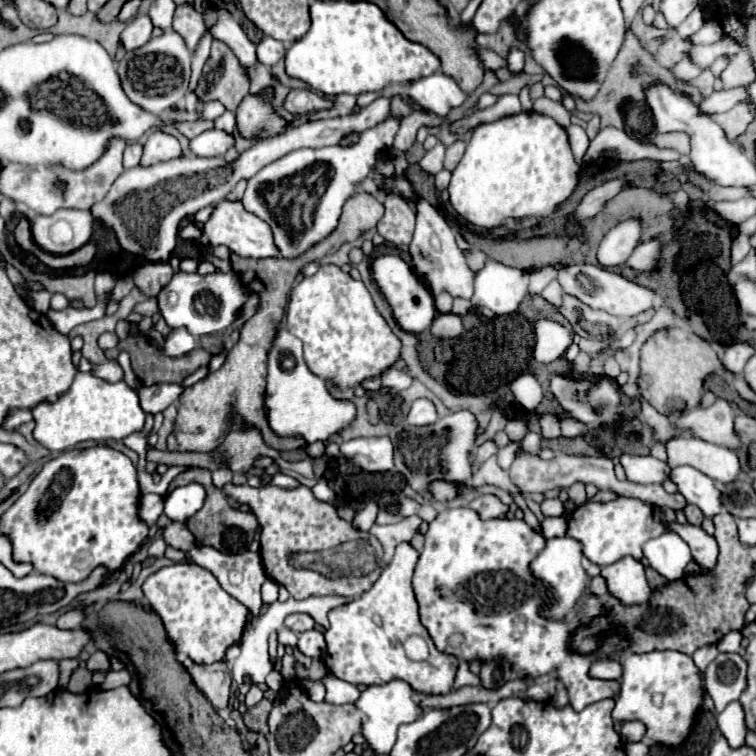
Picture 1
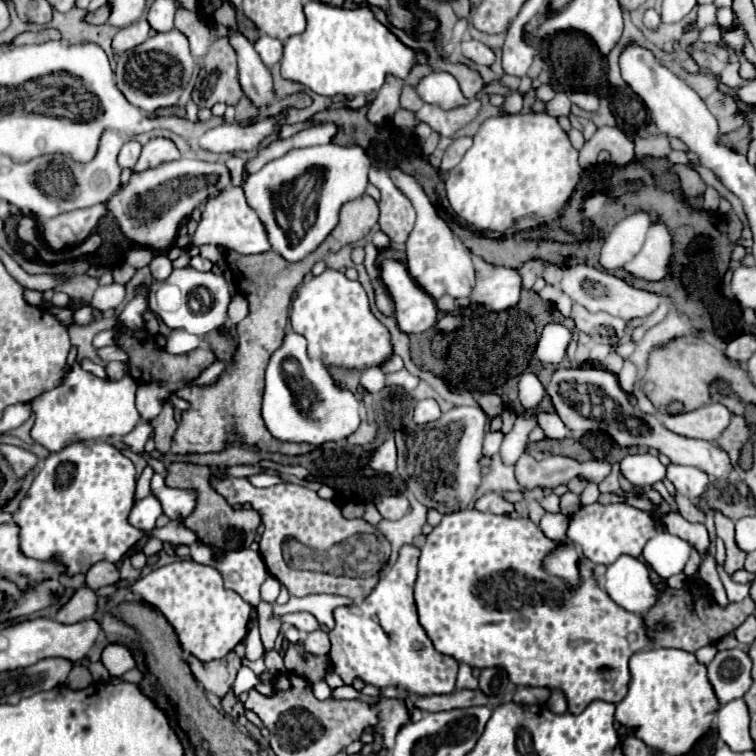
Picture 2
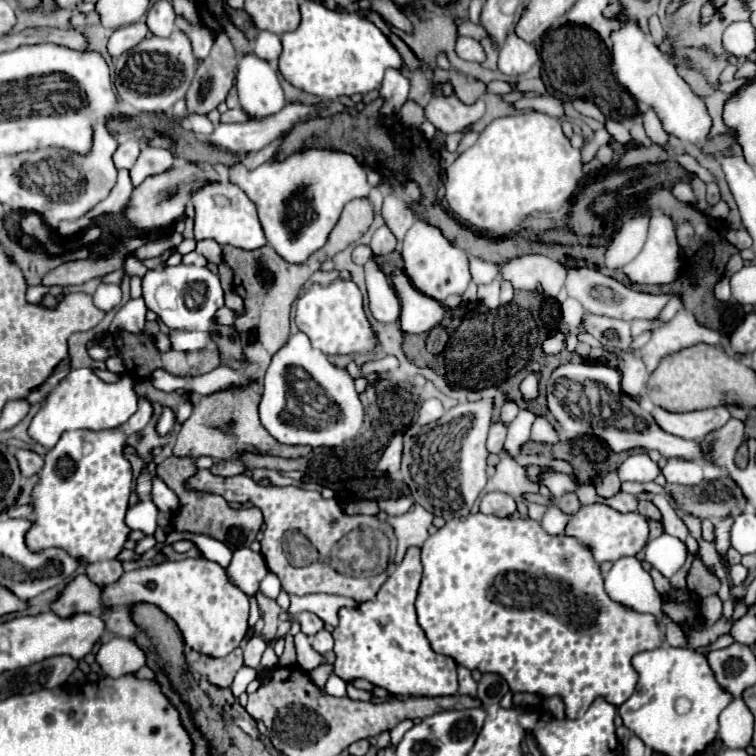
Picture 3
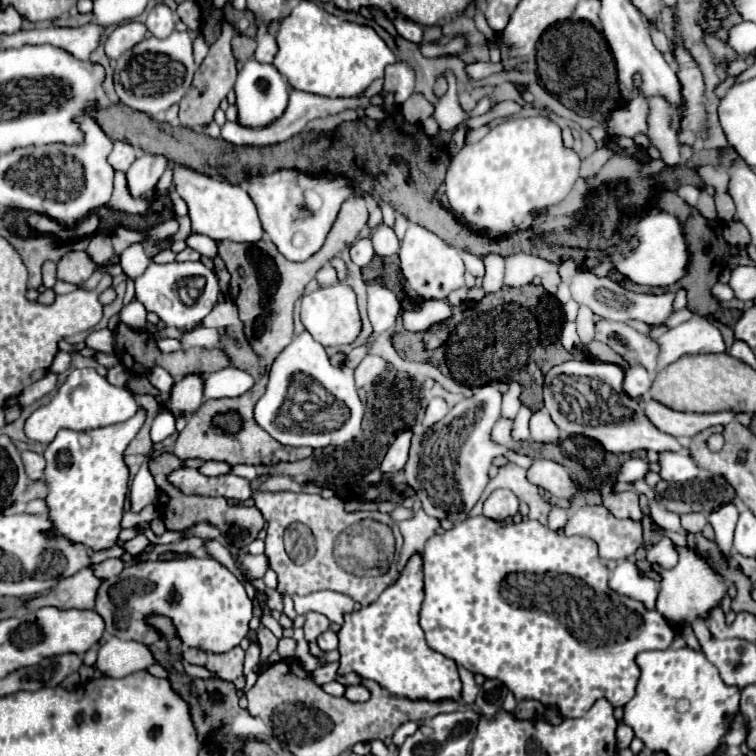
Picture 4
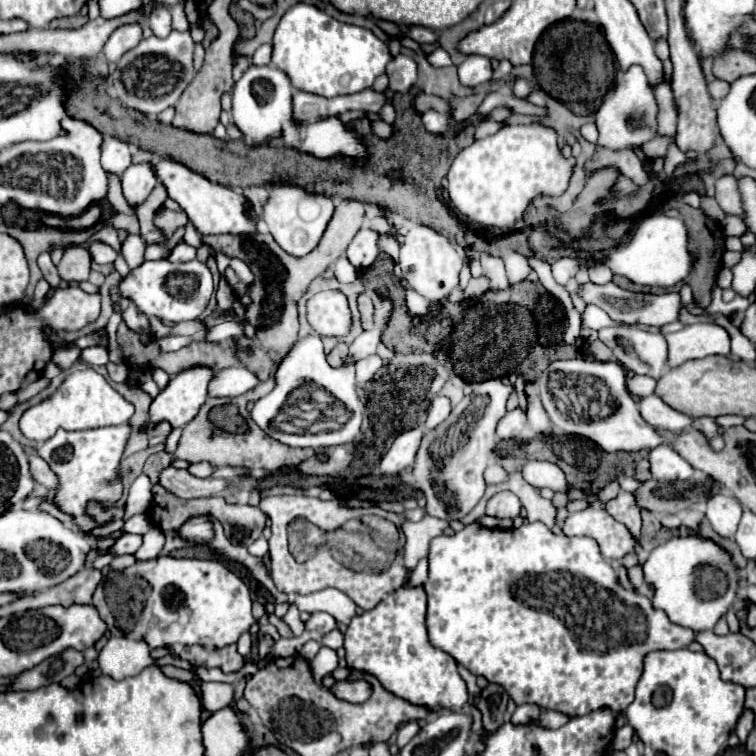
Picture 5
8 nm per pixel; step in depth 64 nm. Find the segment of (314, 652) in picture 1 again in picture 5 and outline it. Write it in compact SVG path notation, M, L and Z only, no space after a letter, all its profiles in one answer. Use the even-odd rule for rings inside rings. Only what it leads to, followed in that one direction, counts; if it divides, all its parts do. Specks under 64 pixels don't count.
M338 628L332 630L332 632L328 632L328 634L322 638L322 646L328 646L328 648L332 648L332 650L342 648L342 642L344 642L344 634L342 634Z

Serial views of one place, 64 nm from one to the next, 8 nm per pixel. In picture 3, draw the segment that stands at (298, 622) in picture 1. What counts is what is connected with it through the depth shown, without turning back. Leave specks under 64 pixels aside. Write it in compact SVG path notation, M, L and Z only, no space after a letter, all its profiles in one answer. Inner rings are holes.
M302 612L302 614L298 614L298 616L292 618L292 620L298 620L298 622L300 622L300 630L302 630L306 636L314 636L318 630L324 628L324 622L322 622L316 614L312 614L312 612Z

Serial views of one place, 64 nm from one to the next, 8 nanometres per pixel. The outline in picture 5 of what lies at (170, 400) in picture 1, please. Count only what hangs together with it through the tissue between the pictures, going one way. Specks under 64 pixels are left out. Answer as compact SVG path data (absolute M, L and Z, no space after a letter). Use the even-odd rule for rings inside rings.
M130 424L80 430L80 432L68 432L60 428L50 440L46 440L44 444L36 448L38 456L42 456L48 462L48 466L58 478L56 496L52 498L54 506L60 512L72 516L70 526L86 536L92 536L94 528L106 526L106 522L94 520L86 512L88 502L98 502L104 508L112 508L122 496L122 482L118 476L118 466L120 466L120 458L126 448L126 442L130 438L130 432L132 432Z

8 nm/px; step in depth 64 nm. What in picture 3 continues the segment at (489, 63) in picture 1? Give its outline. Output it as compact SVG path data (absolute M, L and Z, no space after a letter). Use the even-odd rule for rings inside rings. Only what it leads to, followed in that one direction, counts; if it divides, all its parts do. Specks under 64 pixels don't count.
M460 36L456 40L456 54L464 60L472 60L472 62L484 62L486 60L486 52L482 48L482 44L474 38L466 38Z

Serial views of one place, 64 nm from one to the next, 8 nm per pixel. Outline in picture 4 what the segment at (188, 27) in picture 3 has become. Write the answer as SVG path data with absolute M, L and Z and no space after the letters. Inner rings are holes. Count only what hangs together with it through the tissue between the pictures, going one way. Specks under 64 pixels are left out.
M194 36L194 60L196 64L200 64L204 60L204 56L208 54L208 44L204 40L204 36Z

